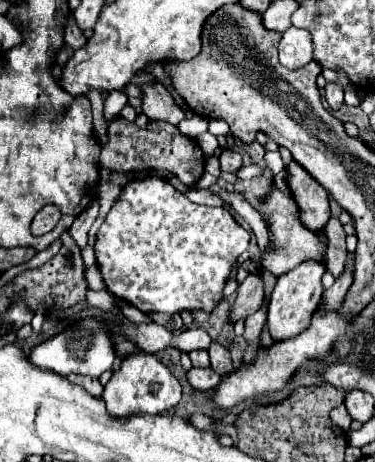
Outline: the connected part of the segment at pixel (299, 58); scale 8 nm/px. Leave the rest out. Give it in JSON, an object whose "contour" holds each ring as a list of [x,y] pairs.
{"contour":[[[290,27],[288,31],[282,33],[278,53],[280,53],[280,63],[284,67],[288,67],[288,69],[304,67],[312,59],[310,33],[302,31],[302,29],[296,29],[296,27]]]}

